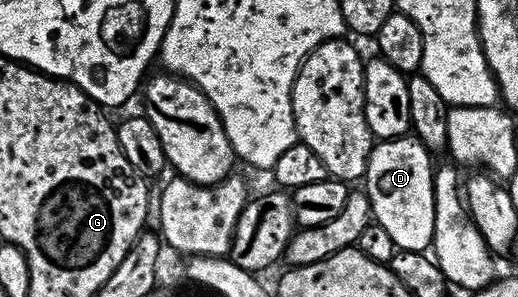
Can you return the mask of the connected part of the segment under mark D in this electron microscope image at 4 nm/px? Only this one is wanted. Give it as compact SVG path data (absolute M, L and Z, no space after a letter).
M416 137L379 140L366 156L366 194L372 202L372 219L390 233L399 250L424 253L433 246L438 226L438 183L434 171L432 175L432 159L433 152Z

